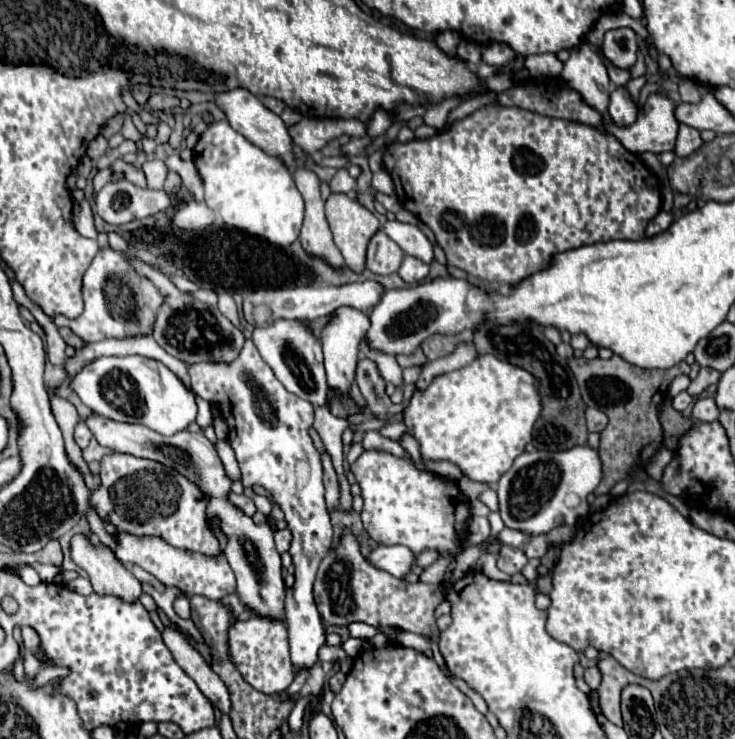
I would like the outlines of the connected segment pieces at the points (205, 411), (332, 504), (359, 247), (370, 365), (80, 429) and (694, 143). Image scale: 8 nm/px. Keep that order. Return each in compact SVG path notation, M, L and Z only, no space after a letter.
M195 397L197 407L199 407L199 415L197 415L197 423L201 425L201 429L205 429L211 423L211 411L209 411L209 403L203 401L201 397Z
M321 453L321 463L323 463L323 483L325 483L325 501L329 509L335 509L339 505L339 481L337 473L333 469L329 453Z
M331 193L331 197L327 199L325 203L325 213L327 213L327 223L329 223L329 229L333 233L333 241L337 245L337 249L341 251L347 267L353 271L353 273L363 273L365 271L365 253L367 253L367 245L371 241L371 237L379 231L381 223L377 221L377 217L373 213L369 213L361 203L349 199L347 195L339 193Z
M363 357L359 359L359 365L357 365L357 371L355 371L355 381L361 389L361 395L367 403L367 411L381 419L381 421L389 421L393 419L395 415L401 413L401 405L395 405L391 401L391 397L387 395L385 387L387 387L387 381L383 379L379 367L375 361Z
M79 421L77 423L77 427L75 427L75 443L79 445L79 447L87 447L89 445L89 441L91 441L91 431L87 429L87 425L83 423L83 421Z
M679 125L679 137L677 137L677 147L675 147L679 157L689 157L697 149L701 149L701 145L703 145L703 141L701 141L697 129L691 129L687 125Z

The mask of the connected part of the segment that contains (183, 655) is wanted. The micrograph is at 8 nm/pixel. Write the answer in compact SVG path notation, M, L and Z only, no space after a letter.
M165 627L163 641L175 661L185 669L185 673L197 683L201 693L209 699L209 703L219 709L221 713L231 713L231 695L227 685L219 679L219 675L207 665L207 661L201 657L201 653L191 645L191 641L173 627Z

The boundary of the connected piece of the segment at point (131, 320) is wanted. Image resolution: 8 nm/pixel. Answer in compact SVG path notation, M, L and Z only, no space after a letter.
M109 247L99 251L83 275L81 291L85 301L83 313L75 319L55 317L53 321L57 327L69 327L85 343L95 343L107 337L127 337L127 335L143 335L143 333L151 335L155 311L161 305L163 297L149 279L135 275L129 261L121 253Z

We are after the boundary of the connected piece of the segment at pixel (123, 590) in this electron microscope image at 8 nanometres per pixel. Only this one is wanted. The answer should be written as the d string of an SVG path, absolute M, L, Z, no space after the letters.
M75 535L71 541L71 557L87 571L95 593L123 597L123 601L141 599L141 583L117 561L117 557L107 547L95 549L85 535Z

